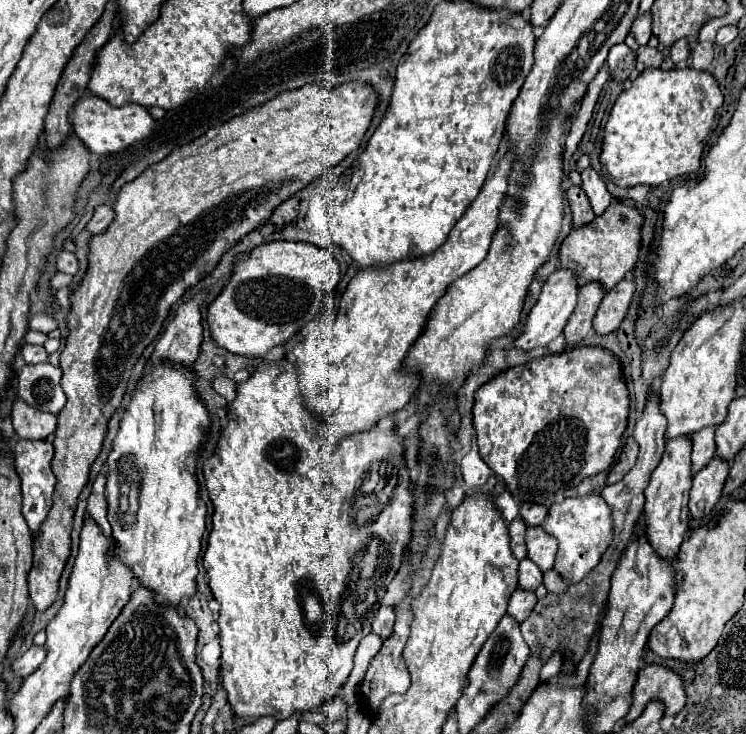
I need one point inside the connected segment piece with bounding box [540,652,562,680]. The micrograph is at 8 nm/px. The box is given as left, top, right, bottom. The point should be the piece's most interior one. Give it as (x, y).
(552, 667)

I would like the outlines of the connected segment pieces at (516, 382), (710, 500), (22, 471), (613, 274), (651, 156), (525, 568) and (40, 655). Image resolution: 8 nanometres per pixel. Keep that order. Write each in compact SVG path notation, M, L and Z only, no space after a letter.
M580 346L560 354L546 354L522 366L496 374L476 390L474 428L482 460L500 476L508 490L522 502L550 504L558 492L576 488L584 478L608 470L628 426L630 394L620 360L606 348Z
M716 456L694 474L694 486L690 490L690 514L696 518L702 518L710 514L714 504L722 496L724 480L728 476L730 464L724 464L724 460L716 460Z
M18 440L14 454L16 454L16 472L22 478L22 514L28 522L28 528L36 532L52 508L52 492L56 476L50 470L50 460L54 456L54 446L48 440L38 440L38 442Z
M614 202L604 214L596 216L590 224L586 224L584 228L574 228L566 236L560 246L560 268L574 270L580 286L588 282L600 282L606 290L612 290L638 262L642 224L644 214L636 206Z
M694 68L644 70L618 96L606 122L600 162L616 186L658 186L700 168L706 138L724 102L720 86L710 72Z
M524 558L520 562L518 574L520 574L520 580L518 580L520 588L536 590L542 584L542 572L540 572L540 568L536 568L536 564L532 564L532 560L528 560L528 558Z
M32 646L28 652L24 652L18 660L12 662L12 668L14 668L16 676L26 678L28 674L32 674L40 666L40 662L44 662L44 656L46 656L44 646Z

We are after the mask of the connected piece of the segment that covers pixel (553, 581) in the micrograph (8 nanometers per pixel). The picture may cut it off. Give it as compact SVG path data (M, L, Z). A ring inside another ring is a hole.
M550 568L550 572L544 574L544 586L548 588L548 592L566 594L566 590L568 590L570 584L564 584L564 580L560 580L560 576L556 576L556 570Z

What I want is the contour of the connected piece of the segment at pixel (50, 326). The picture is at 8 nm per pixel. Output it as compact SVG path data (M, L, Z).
M38 312L38 314L34 314L34 316L30 318L30 328L32 328L32 330L38 330L38 332L48 334L48 332L56 330L56 322L54 322L54 318L50 318L48 314Z

